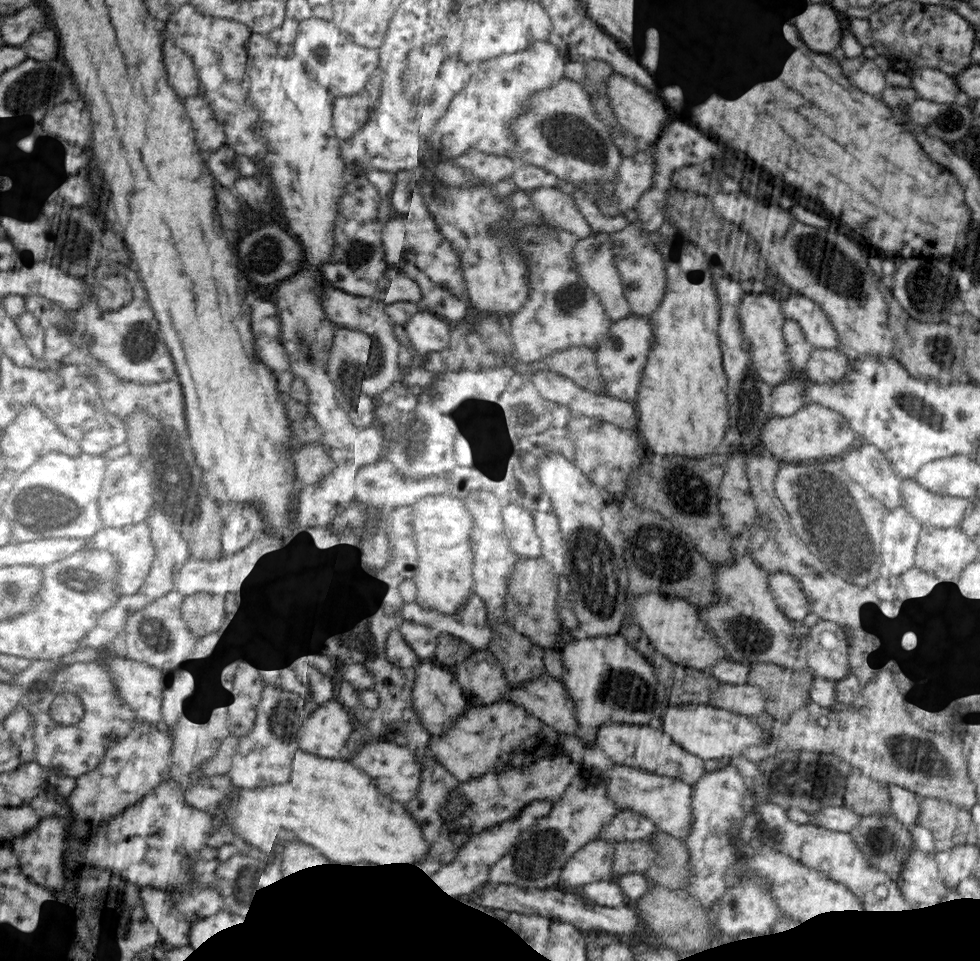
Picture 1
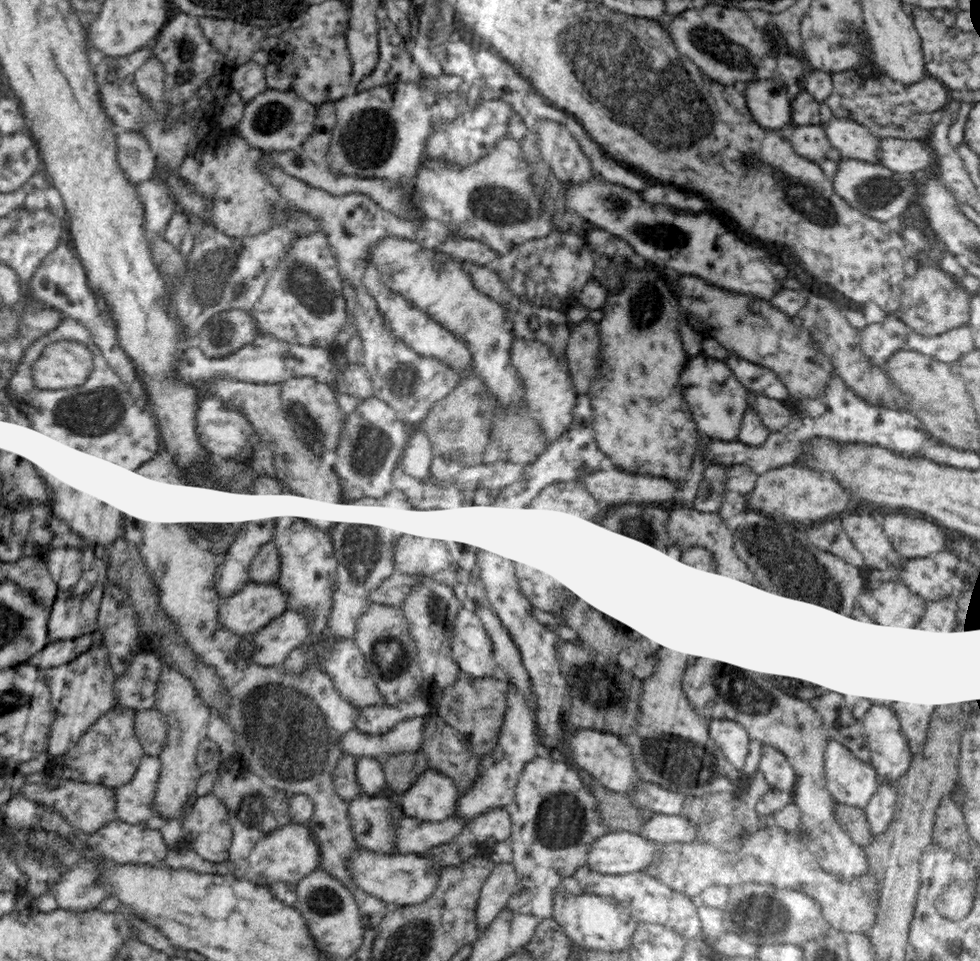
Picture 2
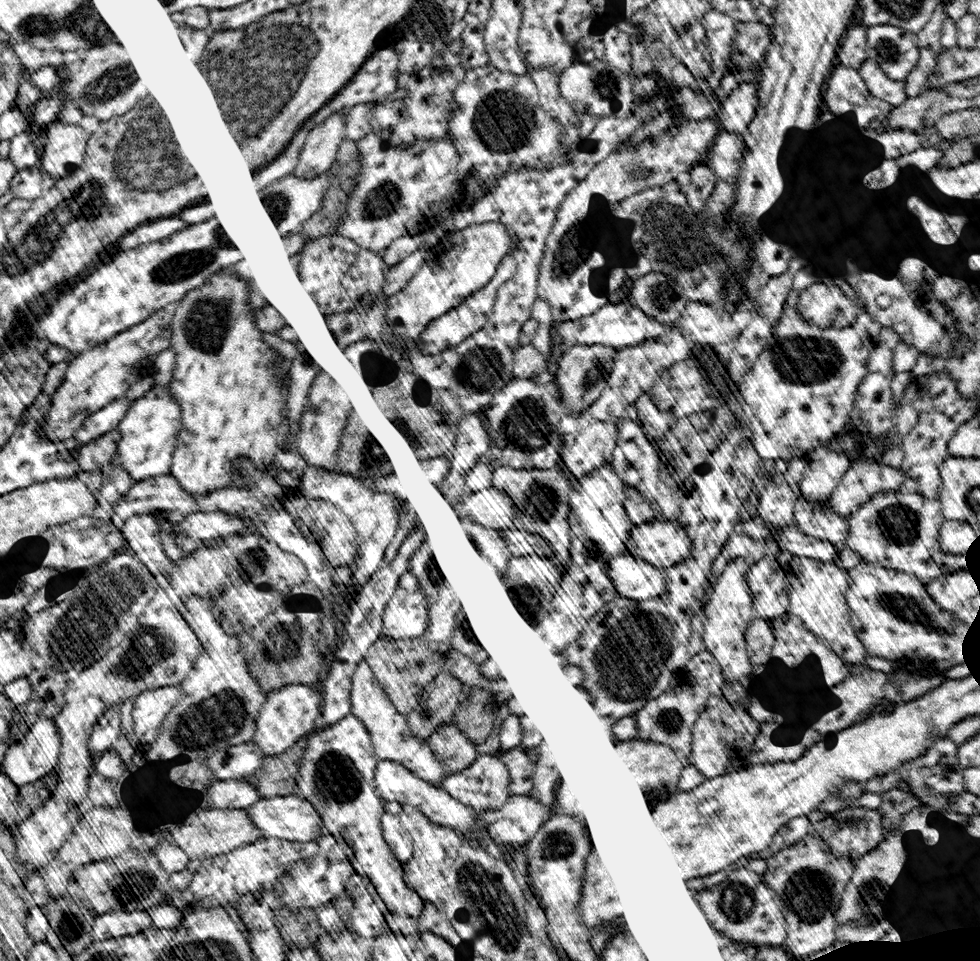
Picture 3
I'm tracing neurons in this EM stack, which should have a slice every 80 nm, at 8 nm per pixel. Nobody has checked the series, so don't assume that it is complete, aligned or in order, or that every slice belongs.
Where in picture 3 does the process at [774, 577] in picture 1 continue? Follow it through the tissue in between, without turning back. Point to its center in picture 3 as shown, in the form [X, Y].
[148, 711]

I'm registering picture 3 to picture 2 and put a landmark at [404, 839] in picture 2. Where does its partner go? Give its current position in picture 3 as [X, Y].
[481, 790]

